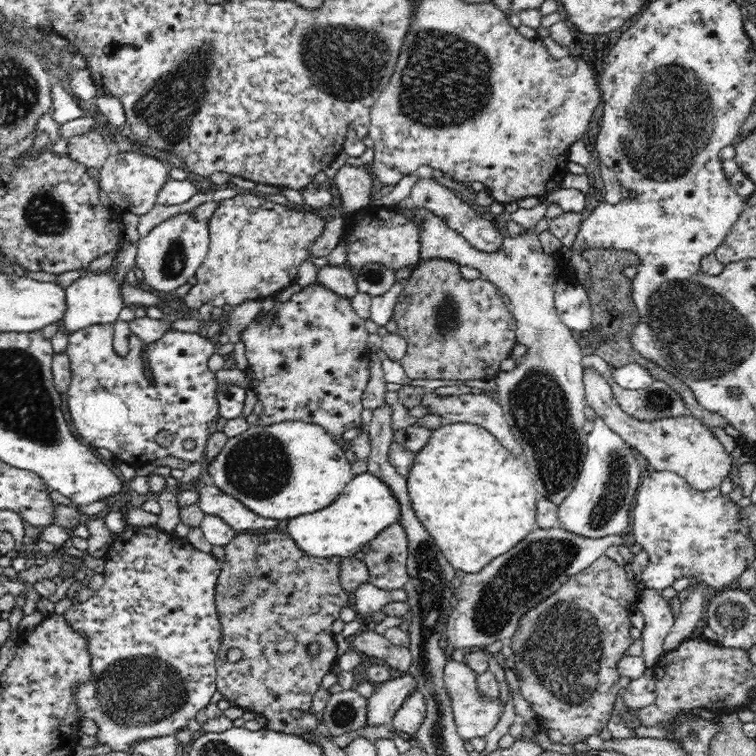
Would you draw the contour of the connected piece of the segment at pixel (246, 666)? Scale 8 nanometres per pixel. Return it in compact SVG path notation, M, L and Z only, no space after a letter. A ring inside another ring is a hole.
M239 532L239 534L228 544L225 544L223 548L225 549L226 555L224 561L222 561L222 570L220 575L218 575L215 588L215 605L222 631L221 646L215 660L216 672L218 673L216 688L232 706L240 707L245 711L256 712L264 716L264 718L267 718L267 724L263 727L264 729L286 734L298 734L304 738L312 739L310 734L316 731L316 724L320 720L318 714L314 714L314 711L310 711L315 692L320 689L322 678L333 669L337 658L337 646L331 626L332 623L339 618L340 610L349 604L349 593L342 588L341 582L339 581L340 562L342 562L342 558L317 558L306 555L296 544L296 541L290 538L290 535L287 536L280 532ZM313 642L318 642L319 653L311 657L308 655L306 649ZM230 648L238 648L243 654L242 658L237 663L230 663L228 659L226 659L226 652L228 652ZM292 710L301 710L302 716L300 716L300 718L294 718L294 716L292 716Z

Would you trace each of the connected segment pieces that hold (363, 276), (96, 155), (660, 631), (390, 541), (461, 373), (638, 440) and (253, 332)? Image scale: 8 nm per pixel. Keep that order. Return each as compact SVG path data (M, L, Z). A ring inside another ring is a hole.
M368 263L356 270L358 292L371 296L380 296L388 292L396 283L396 271L380 263Z
M95 129L70 137L67 140L67 154L72 160L83 164L88 169L100 169L110 156L108 143Z
M644 588L639 594L635 608L640 609L645 627L641 630L642 648L647 668L658 662L664 654L662 642L675 623L676 603L666 602L660 590Z
M394 523L370 542L363 562L369 569L370 582L380 589L398 590L408 582L408 539L404 527Z
M432 258L411 267L406 286L395 304L395 322L397 334L407 344L406 354L401 365L411 380L429 378L430 380L488 379L494 380L501 371L499 364L511 356L516 340L516 319L511 307L506 305L504 294L485 278L466 280L460 272L461 265L443 258Z
M583 368L586 402L594 408L597 416L616 432L629 447L636 449L656 471L674 472L686 480L696 491L719 488L731 471L733 458L714 437L708 426L692 414L678 417L640 421L626 414L614 398L608 382L595 368Z
M316 282L304 287L300 292L293 294L288 301L284 303L276 302L275 307L263 319L252 319L252 322L250 322L241 333L240 342L244 343L245 355L248 359L246 374L249 387L255 391L257 398L262 400L263 404L263 411L259 414L261 418L260 423L272 425L285 421L301 421L316 424L323 427L332 437L337 438L338 442L341 442L339 438L341 438L346 431L358 429L361 426L360 413L363 410L362 394L364 394L366 384L368 384L368 380L370 380L370 369L368 368L370 351L368 346L366 346L369 333L366 327L364 327L364 321L365 319L358 316L356 311L354 311L349 297L340 296Z

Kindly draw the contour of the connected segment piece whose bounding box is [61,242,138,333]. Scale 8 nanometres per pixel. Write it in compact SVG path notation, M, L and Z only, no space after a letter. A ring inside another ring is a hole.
M124 243L122 248L117 251L117 256L114 259L114 262L118 265L116 272L109 273L107 269L101 274L89 273L64 289L66 310L61 321L62 326L66 328L66 332L76 332L76 330L86 328L88 325L116 322L120 309L126 305L122 300L120 289L125 281L126 271L136 264L137 250L136 243Z

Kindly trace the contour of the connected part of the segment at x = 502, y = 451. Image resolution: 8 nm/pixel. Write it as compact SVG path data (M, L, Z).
M464 422L448 424L433 430L430 440L426 446L416 453L414 464L407 474L407 490L412 508L420 522L426 526L426 530L432 534L434 542L442 550L448 563L455 569L465 573L478 573L483 570L494 558L509 552L518 542L524 540L532 530L536 529L535 518L537 517L538 492L534 490L534 479L529 467L522 457L516 457L506 449L490 432L487 432L481 426L468 424Z

